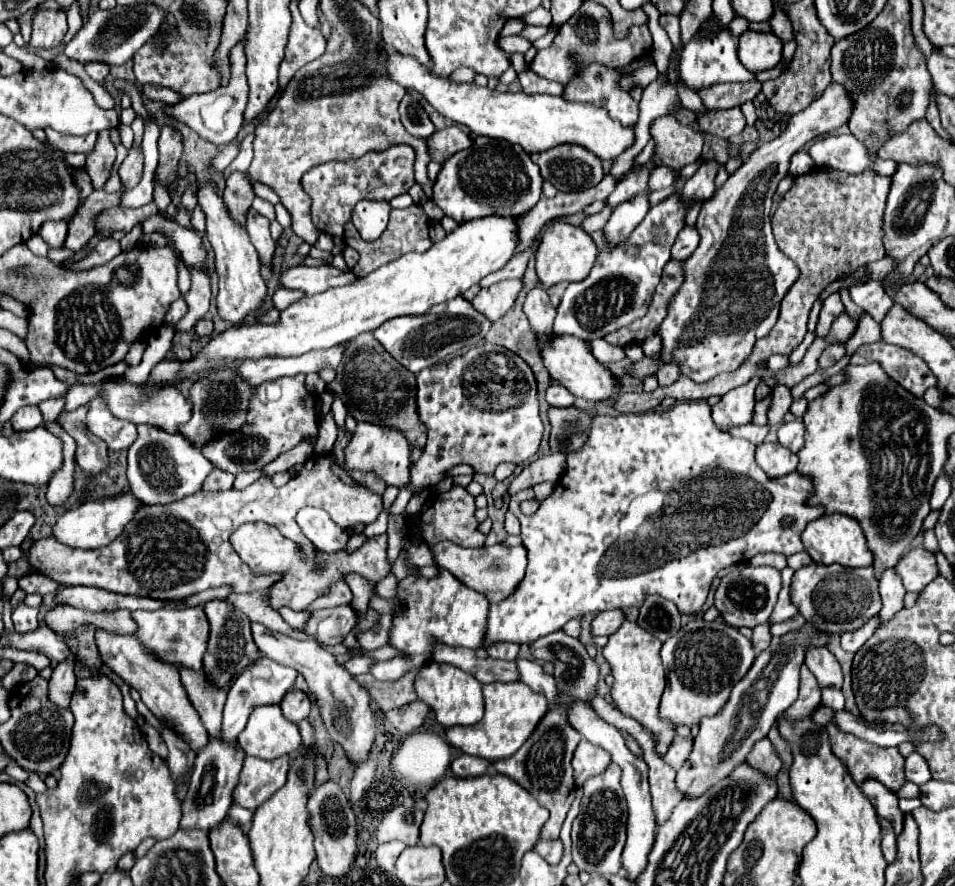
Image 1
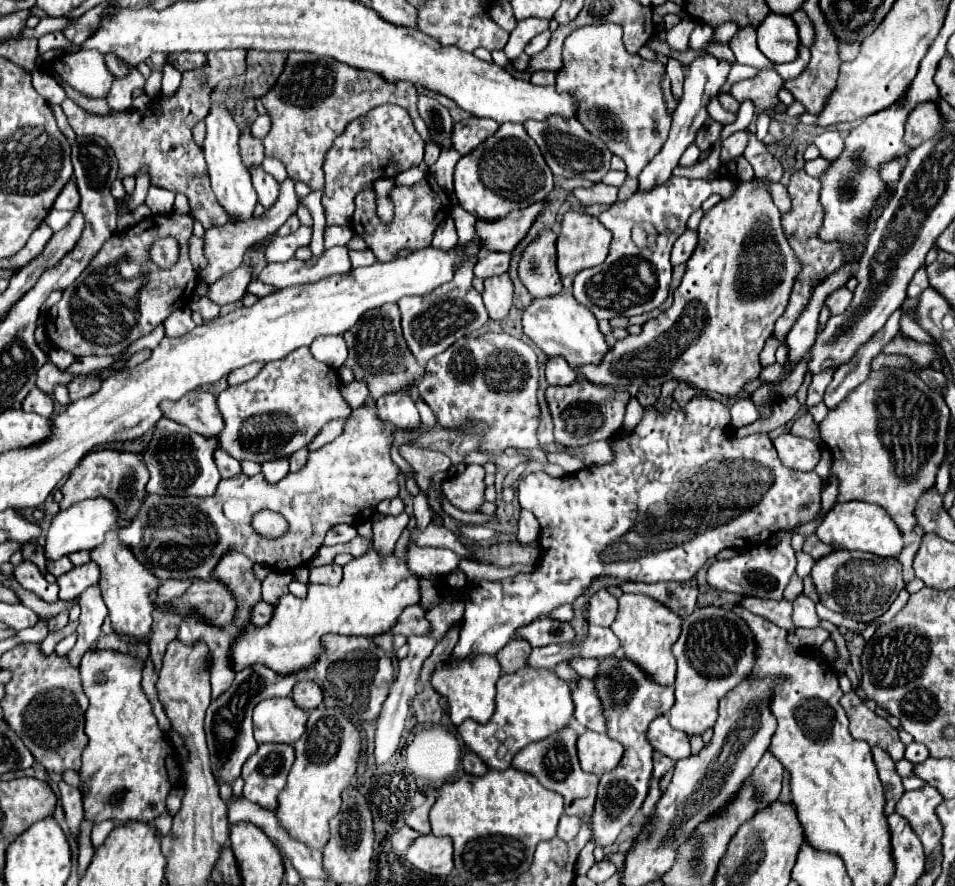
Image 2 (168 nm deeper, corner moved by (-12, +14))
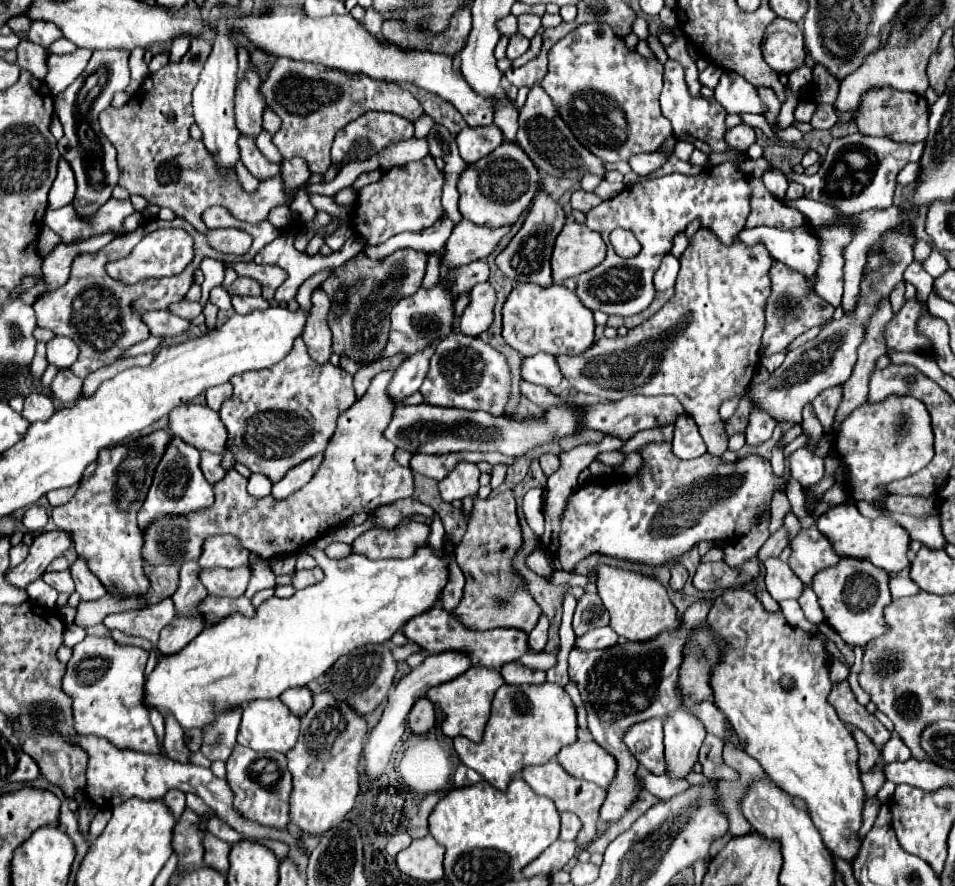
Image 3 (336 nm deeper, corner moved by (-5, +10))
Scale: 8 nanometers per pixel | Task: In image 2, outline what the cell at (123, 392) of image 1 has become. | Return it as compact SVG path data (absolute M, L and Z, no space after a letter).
M189 392L189 396L183 396L177 402L161 404L161 410L165 418L175 420L205 438L217 438L223 430L221 412L215 396L209 392Z

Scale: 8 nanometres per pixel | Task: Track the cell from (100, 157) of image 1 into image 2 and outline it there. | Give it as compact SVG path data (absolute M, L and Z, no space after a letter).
M241 50L207 52L205 66L185 72L181 86L175 90L175 94L169 98L163 96L153 98L147 110L125 110L125 112L111 110L109 114L101 116L101 114L89 114L81 106L77 106L71 98L65 98L61 108L67 114L69 124L77 136L89 136L95 132L105 140L109 140L109 146L117 152L119 178L137 176L141 168L147 168L151 176L151 186L159 186L175 194L185 194L189 198L191 216L199 220L205 230L213 226L223 226L231 222L231 214L225 212L225 208L217 202L211 190L203 150L195 144L191 128L205 118L205 112L211 106L209 96L213 88L225 78L233 78L245 70L245 54L247 52Z

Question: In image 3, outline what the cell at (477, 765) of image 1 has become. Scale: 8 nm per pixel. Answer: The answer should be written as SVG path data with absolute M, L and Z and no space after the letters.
M460 764L456 768L456 774L454 774L454 786L456 788L462 788L462 786L472 786L476 782L480 782L482 776L478 772L474 772L472 768L466 768L464 764Z

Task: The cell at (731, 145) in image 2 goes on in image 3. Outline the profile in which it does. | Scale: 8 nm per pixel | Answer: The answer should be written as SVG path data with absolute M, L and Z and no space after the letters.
M738 124L726 132L726 144L740 152L746 152L748 146L754 142L754 138L756 138L754 128L746 126L746 124Z

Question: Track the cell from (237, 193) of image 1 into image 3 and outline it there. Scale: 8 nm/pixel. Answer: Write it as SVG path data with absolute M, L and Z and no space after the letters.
M250 66L246 78L236 86L236 108L234 108L236 128L244 136L254 136L254 140L262 132L262 112L266 108L266 102L258 92L260 84L262 78L258 76L256 68Z

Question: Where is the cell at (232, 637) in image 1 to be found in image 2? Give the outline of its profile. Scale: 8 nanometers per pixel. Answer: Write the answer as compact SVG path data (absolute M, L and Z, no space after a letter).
M229 550L215 566L213 576L229 584L229 590L235 594L237 600L235 622L239 628L247 626L249 608L257 604L257 600L261 600L261 580L253 574L253 562L245 554Z

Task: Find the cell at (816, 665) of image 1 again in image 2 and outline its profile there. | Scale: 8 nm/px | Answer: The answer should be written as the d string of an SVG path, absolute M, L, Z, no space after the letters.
M803 592L793 600L793 622L801 628L819 626L819 616L815 614L815 602Z

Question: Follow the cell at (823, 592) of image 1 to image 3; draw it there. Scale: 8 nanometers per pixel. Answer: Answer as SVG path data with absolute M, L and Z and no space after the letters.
M842 558L834 568L818 572L812 580L812 588L818 596L818 604L826 616L826 622L840 634L850 646L864 646L868 640L878 638L886 632L884 606L890 602L890 574L882 572L868 560Z

